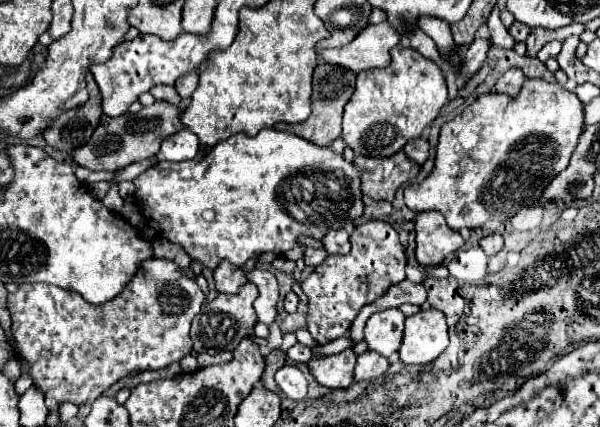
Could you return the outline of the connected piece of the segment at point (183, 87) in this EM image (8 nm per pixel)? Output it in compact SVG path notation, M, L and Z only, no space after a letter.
M196 70L190 72L190 74L184 74L176 82L176 90L178 90L178 94L180 94L182 100L188 100L192 96L192 92L196 90L196 86L198 86L198 72Z

